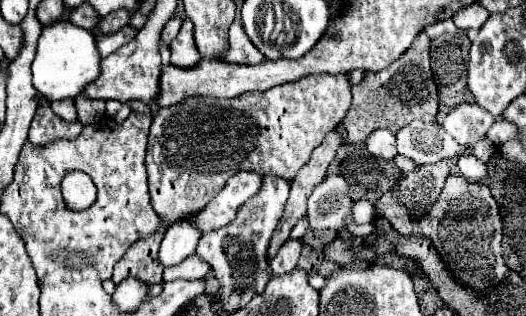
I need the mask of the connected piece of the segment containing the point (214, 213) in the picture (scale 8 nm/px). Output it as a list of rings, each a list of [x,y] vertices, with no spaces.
[[[257,172],[235,174],[227,180],[225,188],[207,204],[205,212],[199,212],[199,216],[191,216],[189,222],[193,222],[201,232],[211,232],[227,226],[235,218],[239,206],[243,206],[243,202],[259,192],[261,182],[263,176]]]

